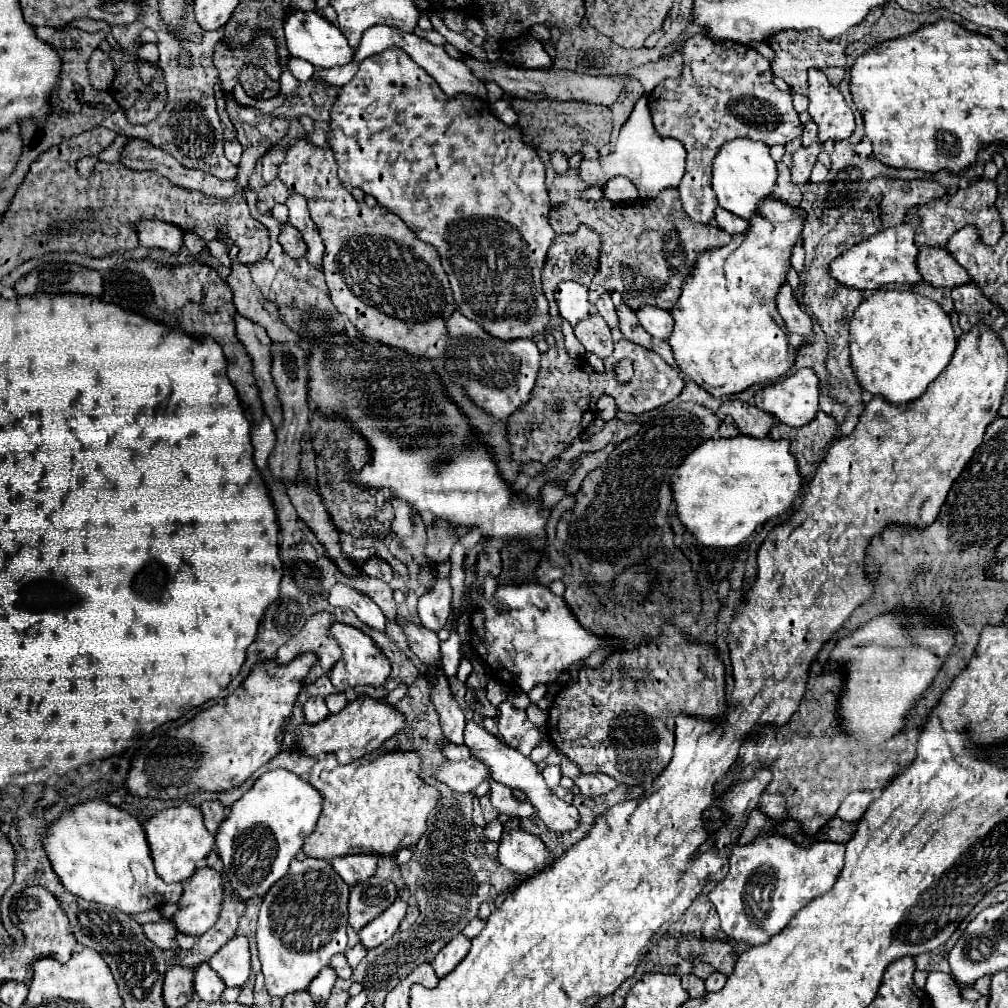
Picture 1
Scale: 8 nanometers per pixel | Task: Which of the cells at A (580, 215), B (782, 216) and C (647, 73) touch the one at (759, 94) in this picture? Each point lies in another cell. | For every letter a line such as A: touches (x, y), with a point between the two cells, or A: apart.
A: touches (687, 212)
B: apart
C: touches (671, 78)

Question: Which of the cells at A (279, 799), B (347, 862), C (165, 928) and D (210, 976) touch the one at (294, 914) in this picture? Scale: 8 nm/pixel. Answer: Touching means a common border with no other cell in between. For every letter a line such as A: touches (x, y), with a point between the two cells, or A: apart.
A: touches (279, 879)
B: touches (339, 875)
C: apart
D: apart

